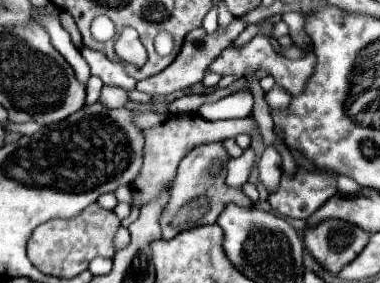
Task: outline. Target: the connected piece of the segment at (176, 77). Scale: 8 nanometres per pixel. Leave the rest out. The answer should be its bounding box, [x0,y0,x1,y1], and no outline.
[135,19,247,95]

